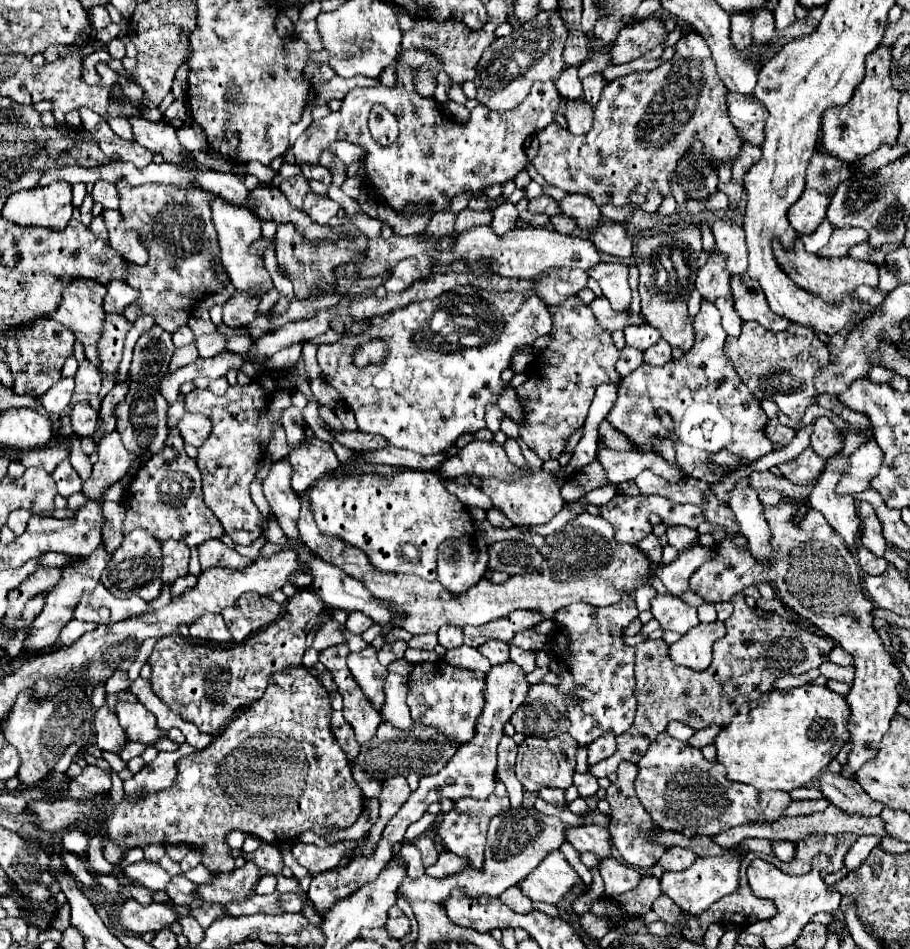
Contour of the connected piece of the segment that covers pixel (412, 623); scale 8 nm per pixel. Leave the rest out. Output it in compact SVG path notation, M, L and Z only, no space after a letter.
M307 492L299 494L299 502L301 514L297 520L297 530L301 546L309 548L321 560L341 568L345 574L365 582L365 586L369 586L369 590L373 590L377 598L397 602L397 606L401 606L401 610L405 610L407 614L403 628L411 634L437 632L445 624L457 628L483 626L491 620L503 618L505 614L517 608L539 610L541 614L547 614L547 618L553 618L557 610L571 606L573 602L585 602L591 606L611 606L621 596L621 590L633 592L637 586L649 584L647 576L653 574L651 562L641 554L637 546L617 542L613 536L613 526L609 526L605 518L595 518L585 512L571 520L563 530L545 538L545 546L541 548L545 560L539 572L535 570L533 574L509 576L509 580L503 584L495 584L483 578L467 592L453 594L445 590L437 580L427 582L415 574L391 574L377 570L359 548L349 546L339 538L331 538L317 528L313 512L309 508Z

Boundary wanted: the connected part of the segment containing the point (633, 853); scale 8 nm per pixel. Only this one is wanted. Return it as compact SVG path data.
M621 762L619 770L617 770L617 782L613 782L607 788L607 798L605 800L611 806L609 832L611 832L613 844L619 850L625 864L635 866L635 868L651 868L653 864L659 862L659 858L667 852L667 848L663 844L655 842L655 824L653 824L653 820L649 818L647 810L641 806L641 802L635 794L635 786L633 786L635 776L637 776L635 764Z

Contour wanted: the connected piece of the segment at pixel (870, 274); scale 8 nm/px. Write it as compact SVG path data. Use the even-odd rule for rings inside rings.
M775 238L773 240L773 254L777 258L777 264L781 266L781 270L785 270L785 274L803 290L811 292L811 294L821 294L821 298L825 298L827 302L841 302L843 294L853 292L857 286L867 284L867 286L877 286L877 266L869 264L869 262L861 262L861 260L853 260L849 256L843 258L823 258L817 254L809 254L803 248L803 242L799 238L795 238L795 244L791 250L785 250L781 246L781 242Z

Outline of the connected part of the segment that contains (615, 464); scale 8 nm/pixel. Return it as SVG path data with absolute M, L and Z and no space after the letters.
M599 452L599 462L607 470L607 478L613 484L635 480L643 470L651 470L667 482L681 482L685 476L675 466L665 462L659 454L639 454L639 452Z

